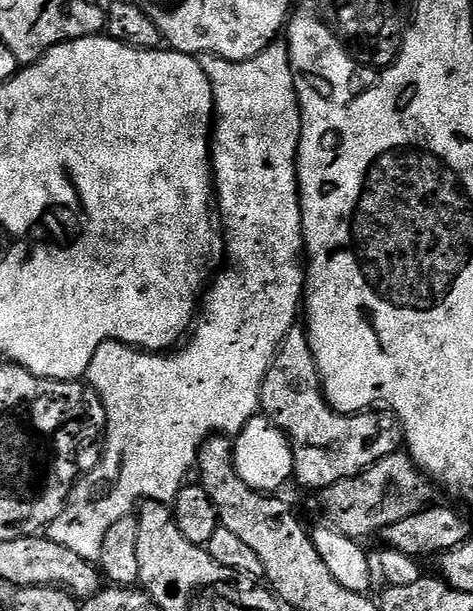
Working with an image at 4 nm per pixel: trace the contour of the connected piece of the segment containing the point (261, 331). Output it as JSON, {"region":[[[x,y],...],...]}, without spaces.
{"region":[[[282,41],[270,43],[259,55],[244,61],[228,61],[218,58],[217,55],[204,55],[201,56],[200,62],[208,81],[212,85],[212,93],[214,94],[216,118],[212,124],[212,174],[216,192],[216,211],[220,216],[221,226],[222,223],[226,226],[226,235],[230,238],[230,244],[226,247],[227,253],[230,254],[230,268],[218,280],[215,278],[209,284],[200,303],[200,318],[193,324],[192,334],[185,340],[181,349],[175,350],[173,353],[155,353],[153,351],[140,351],[126,343],[107,341],[100,345],[100,349],[96,349],[96,353],[92,353],[92,361],[88,365],[85,378],[101,397],[106,410],[106,437],[102,458],[92,470],[85,472],[75,483],[70,494],[70,500],[66,502],[66,508],[62,510],[58,520],[50,524],[48,528],[48,538],[72,549],[72,553],[80,553],[80,557],[84,557],[92,564],[98,562],[100,549],[104,545],[104,535],[108,533],[108,529],[112,529],[112,525],[116,525],[116,521],[120,521],[124,516],[134,515],[140,501],[154,499],[157,503],[173,504],[178,490],[187,482],[186,474],[195,470],[198,451],[207,439],[215,433],[221,433],[227,437],[237,436],[251,418],[259,414],[264,377],[272,365],[278,346],[282,344],[287,333],[299,322],[300,308],[304,303],[302,205],[298,201],[298,142],[302,136],[302,111],[298,107],[298,94],[294,84],[294,74],[290,68],[290,54],[286,44]]]}

